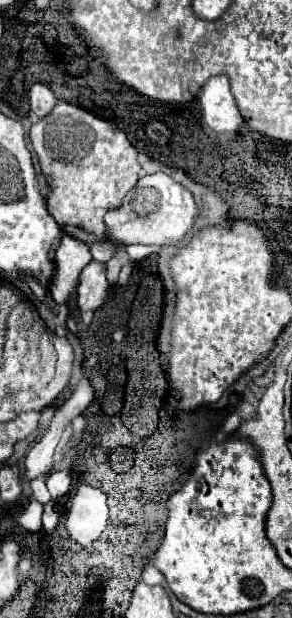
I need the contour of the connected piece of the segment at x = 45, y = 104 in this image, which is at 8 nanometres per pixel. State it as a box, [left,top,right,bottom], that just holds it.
[28,84,56,118]

